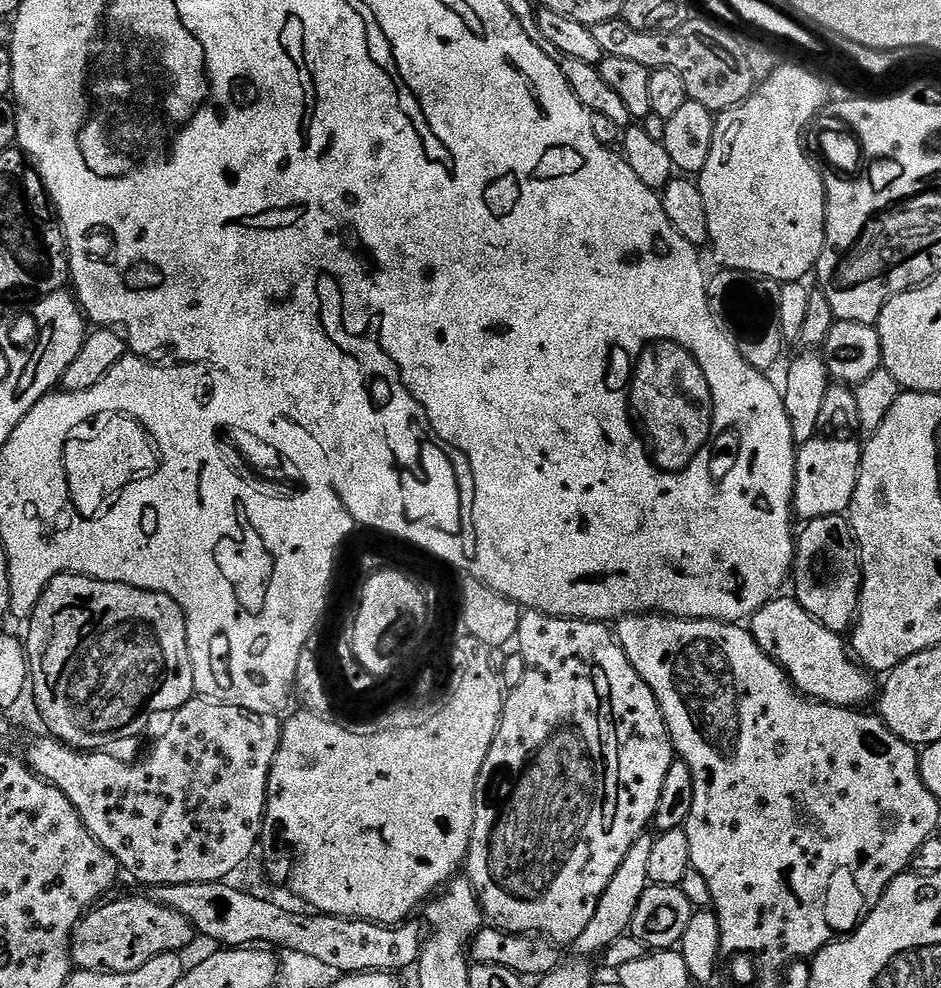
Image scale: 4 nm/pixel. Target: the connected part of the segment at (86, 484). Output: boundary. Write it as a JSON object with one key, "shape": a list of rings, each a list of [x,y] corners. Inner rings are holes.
{"shape":[[[108,412],[85,417],[85,420],[79,421],[73,430],[67,432],[66,436],[84,438],[68,446],[66,462],[68,462],[68,472],[70,472],[76,504],[86,514],[96,512],[96,508],[102,504],[102,498],[118,490],[142,468],[148,468],[150,464],[154,464],[156,470],[160,468],[156,439],[150,432],[142,430],[138,418],[132,418],[132,416],[128,418],[122,412]]]}

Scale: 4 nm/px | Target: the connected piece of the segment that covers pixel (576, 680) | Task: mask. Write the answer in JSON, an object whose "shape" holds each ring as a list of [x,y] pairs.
{"shape":[[[528,610],[521,615],[520,625],[516,631],[516,640],[518,641],[518,645],[520,644],[518,655],[526,662],[526,674],[522,674],[521,684],[514,686],[504,697],[504,709],[500,715],[500,725],[496,731],[496,737],[486,754],[486,762],[478,774],[478,782],[476,783],[476,817],[474,818],[472,841],[468,847],[466,879],[476,889],[476,897],[480,899],[480,911],[484,913],[489,921],[498,922],[501,929],[515,930],[517,933],[543,934],[545,937],[555,941],[557,945],[563,946],[562,944],[568,944],[568,946],[572,946],[575,945],[576,939],[582,934],[582,930],[586,930],[586,925],[590,923],[590,918],[594,918],[594,910],[598,910],[598,902],[602,898],[602,894],[606,894],[606,886],[610,886],[610,878],[614,878],[618,866],[622,866],[622,858],[626,858],[626,854],[630,854],[630,846],[634,846],[636,839],[645,835],[647,828],[644,827],[647,824],[649,827],[655,821],[656,811],[658,810],[658,798],[662,794],[662,782],[666,782],[666,770],[670,770],[670,766],[672,765],[674,749],[672,739],[668,733],[668,727],[662,718],[662,710],[658,706],[658,702],[654,698],[650,686],[646,686],[644,679],[634,670],[634,666],[620,648],[620,642],[616,639],[613,629],[607,623],[597,622],[595,620],[566,620],[562,616],[548,616],[545,612]]]}

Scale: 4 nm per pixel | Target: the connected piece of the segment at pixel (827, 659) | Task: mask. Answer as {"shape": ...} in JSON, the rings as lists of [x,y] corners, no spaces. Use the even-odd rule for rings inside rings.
{"shape":[[[781,595],[759,608],[750,618],[750,631],[760,649],[784,669],[797,692],[842,708],[864,706],[877,695],[878,684],[854,659],[845,637],[822,626],[791,595]]]}

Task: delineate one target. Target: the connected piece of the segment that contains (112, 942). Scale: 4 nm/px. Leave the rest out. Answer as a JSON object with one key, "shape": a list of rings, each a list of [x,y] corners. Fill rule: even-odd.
{"shape":[[[128,896],[125,900],[111,900],[93,907],[76,926],[76,933],[72,936],[72,963],[77,969],[133,972],[150,962],[150,958],[163,952],[183,950],[193,940],[194,929],[191,922],[154,898],[148,897],[147,900],[144,896]]]}

